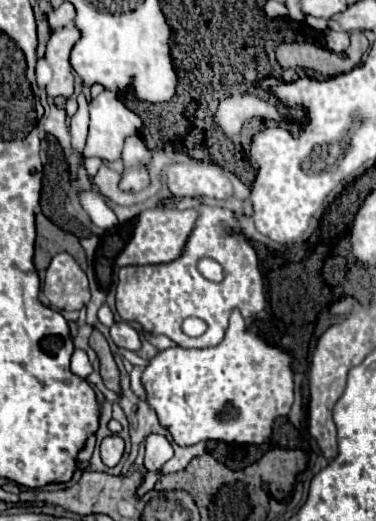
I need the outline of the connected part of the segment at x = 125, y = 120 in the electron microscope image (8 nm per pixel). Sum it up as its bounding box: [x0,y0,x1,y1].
[83,91,143,163]

